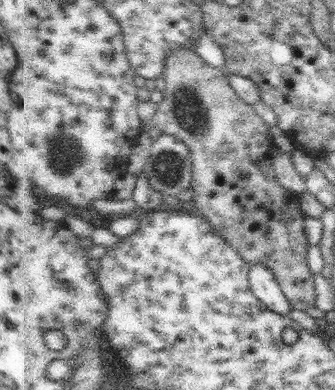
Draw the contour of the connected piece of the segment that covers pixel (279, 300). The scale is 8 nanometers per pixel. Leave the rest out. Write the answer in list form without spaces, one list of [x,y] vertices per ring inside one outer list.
[[[265,263],[252,266],[250,282],[258,298],[271,309],[283,315],[289,315],[294,305],[290,302],[274,270]]]

